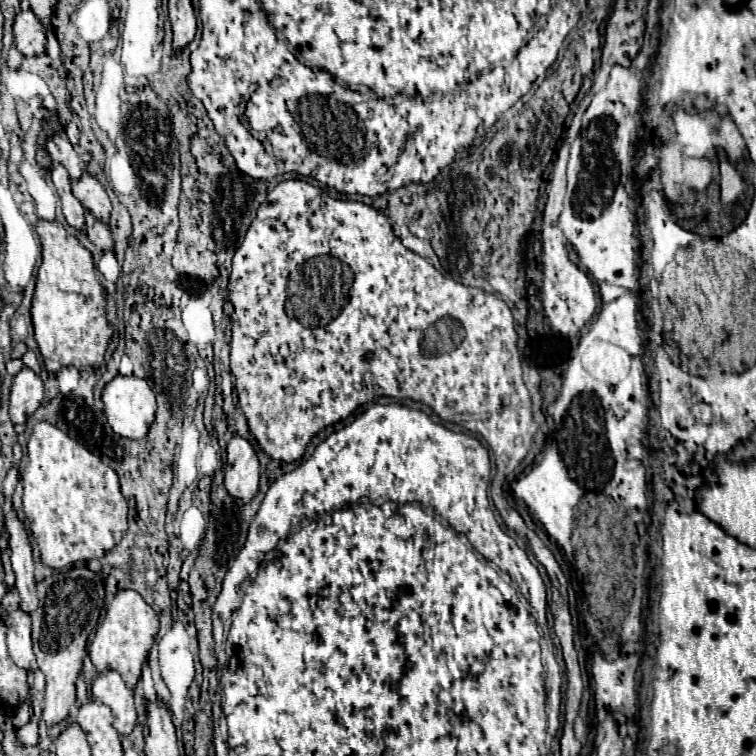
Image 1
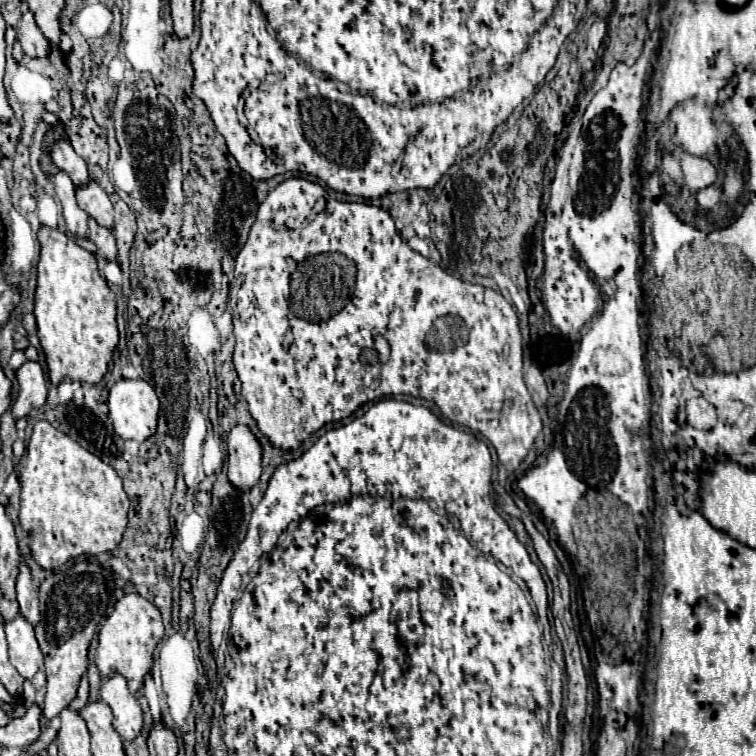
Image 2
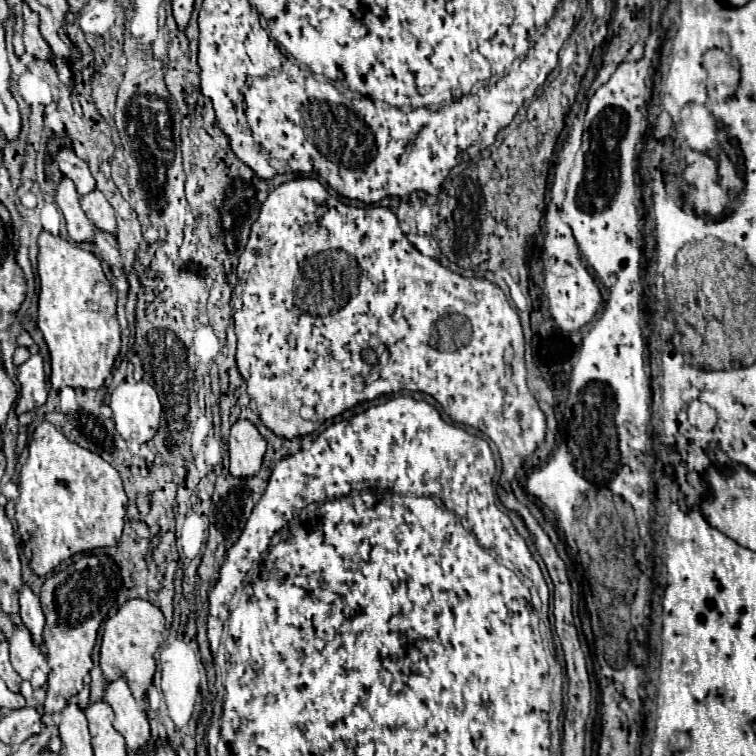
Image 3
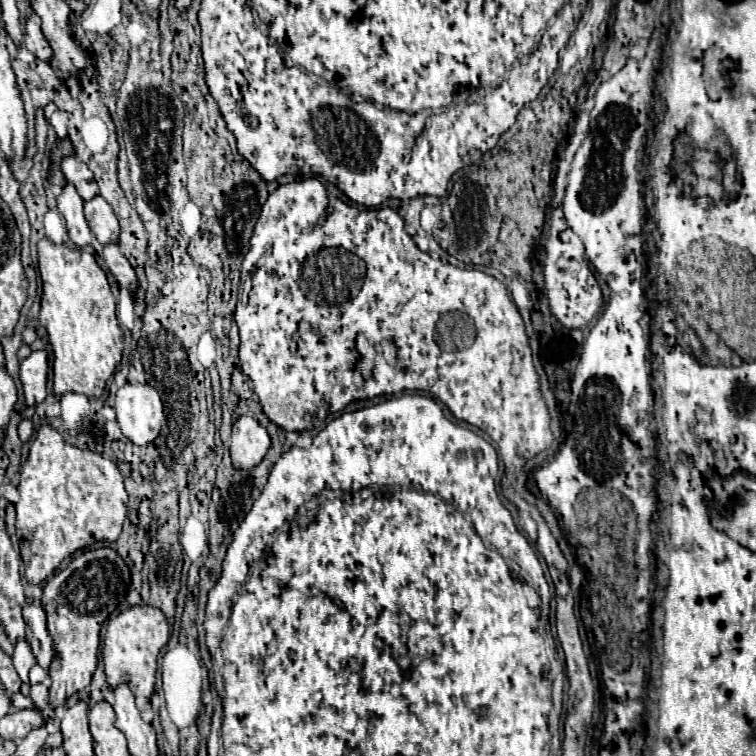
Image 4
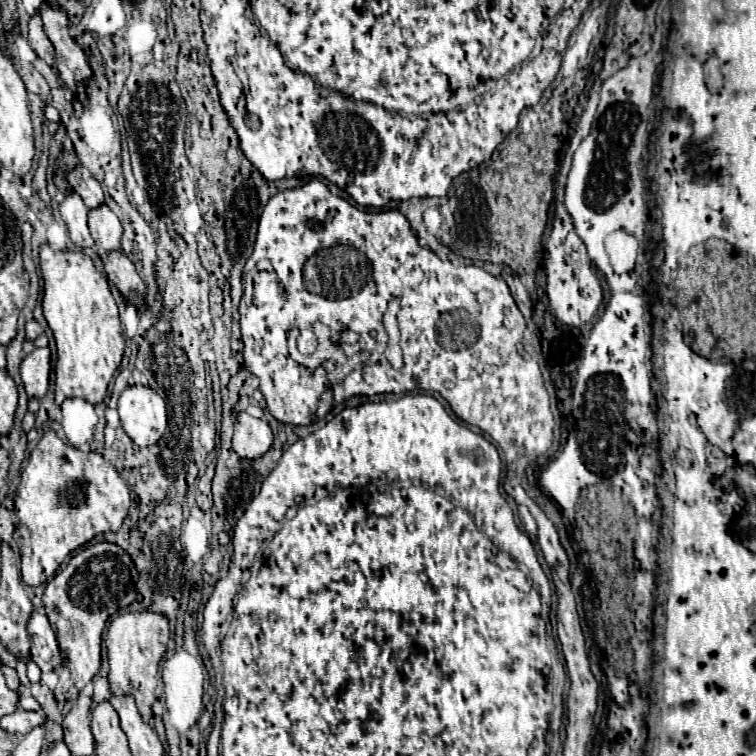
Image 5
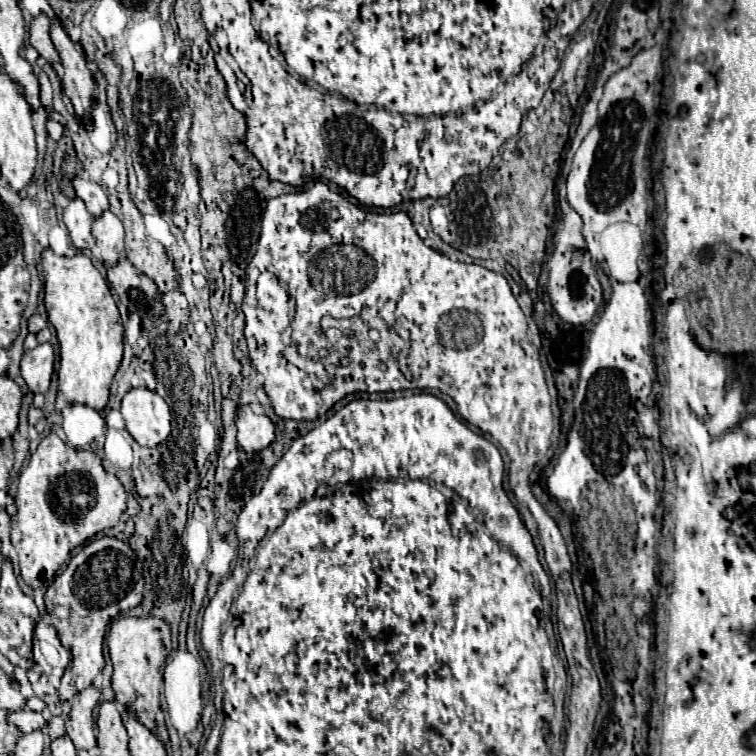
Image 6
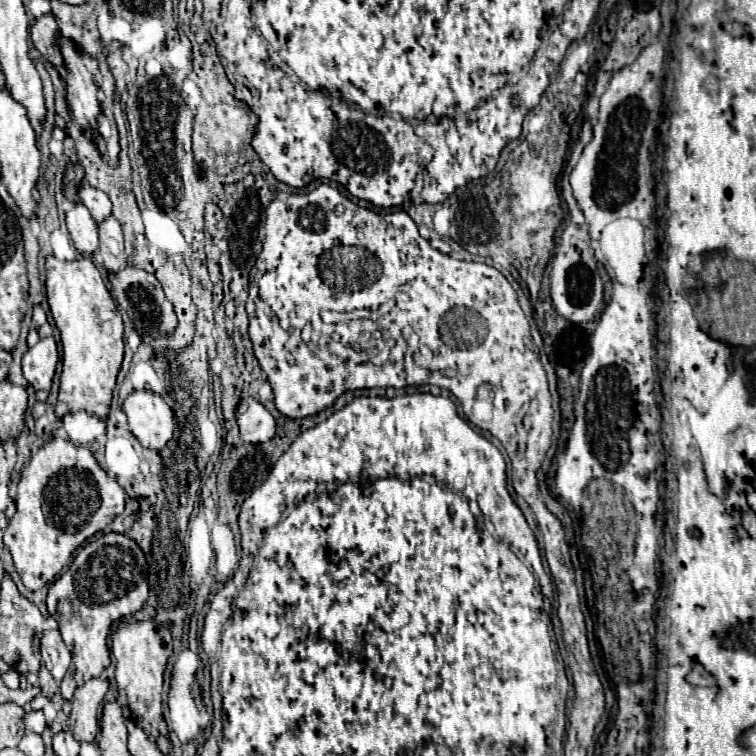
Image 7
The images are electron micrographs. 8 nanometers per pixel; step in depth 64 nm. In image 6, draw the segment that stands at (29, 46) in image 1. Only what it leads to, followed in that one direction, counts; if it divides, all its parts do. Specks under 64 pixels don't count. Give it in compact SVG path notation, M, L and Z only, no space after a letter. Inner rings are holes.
M40 14L32 20L30 24L30 44L40 52L42 58L46 58L48 62L56 64L58 62L58 52L50 40L50 18L46 14Z

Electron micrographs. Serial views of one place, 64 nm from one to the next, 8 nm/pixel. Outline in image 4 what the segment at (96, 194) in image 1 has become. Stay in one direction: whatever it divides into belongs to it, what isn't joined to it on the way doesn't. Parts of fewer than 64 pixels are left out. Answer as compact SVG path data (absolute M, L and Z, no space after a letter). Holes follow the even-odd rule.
M96 196L94 200L86 202L84 212L86 212L88 226L100 244L118 242L118 234L120 234L118 218L116 218L114 210L110 208L110 204L102 196Z

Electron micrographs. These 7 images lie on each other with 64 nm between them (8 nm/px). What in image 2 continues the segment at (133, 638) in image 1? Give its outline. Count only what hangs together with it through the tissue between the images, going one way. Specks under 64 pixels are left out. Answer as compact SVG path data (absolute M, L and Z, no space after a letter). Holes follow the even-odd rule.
M126 594L116 602L114 612L106 618L98 634L98 650L96 650L96 666L104 678L114 674L122 674L128 680L128 688L136 694L152 670L152 654L158 642L164 638L164 624L160 610L138 594Z

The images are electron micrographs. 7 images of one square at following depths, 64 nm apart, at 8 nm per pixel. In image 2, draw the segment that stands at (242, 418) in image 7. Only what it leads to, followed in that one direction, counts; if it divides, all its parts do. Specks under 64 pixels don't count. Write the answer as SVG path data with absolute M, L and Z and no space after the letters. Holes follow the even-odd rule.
M238 424L228 434L228 478L240 490L250 490L260 478L262 444L256 434Z

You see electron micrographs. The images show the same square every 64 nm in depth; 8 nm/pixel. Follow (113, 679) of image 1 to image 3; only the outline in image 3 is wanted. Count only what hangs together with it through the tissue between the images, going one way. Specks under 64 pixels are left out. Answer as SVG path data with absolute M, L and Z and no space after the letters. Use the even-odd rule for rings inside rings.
M124 678L110 682L106 686L104 700L112 706L116 720L114 728L124 736L128 748L132 752L146 750L152 744L152 734L150 734L150 724L148 718L142 716L132 692L128 690L128 684Z

